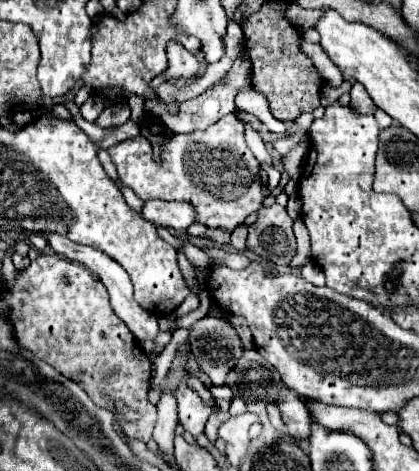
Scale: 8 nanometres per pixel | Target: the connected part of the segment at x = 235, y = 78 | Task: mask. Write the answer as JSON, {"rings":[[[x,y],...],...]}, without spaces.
{"rings":[[[243,49],[239,59],[233,63],[231,71],[227,73],[223,85],[217,85],[215,89],[209,89],[209,91],[205,91],[203,95],[199,95],[199,97],[195,97],[195,99],[189,99],[189,101],[181,103],[179,109],[177,109],[177,113],[169,113],[169,111],[167,111],[159,101],[155,101],[155,99],[145,101],[145,103],[143,103],[143,111],[145,111],[145,113],[159,115],[159,119],[163,119],[165,127],[167,127],[169,131],[173,131],[173,133],[189,133],[189,131],[193,131],[193,129],[207,129],[209,125],[213,125],[215,121],[219,121],[223,115],[235,111],[233,99],[235,99],[235,95],[239,93],[241,87],[247,87],[247,85],[251,83],[251,81],[249,81],[249,73],[251,73],[251,62],[247,55],[247,51]]]}

